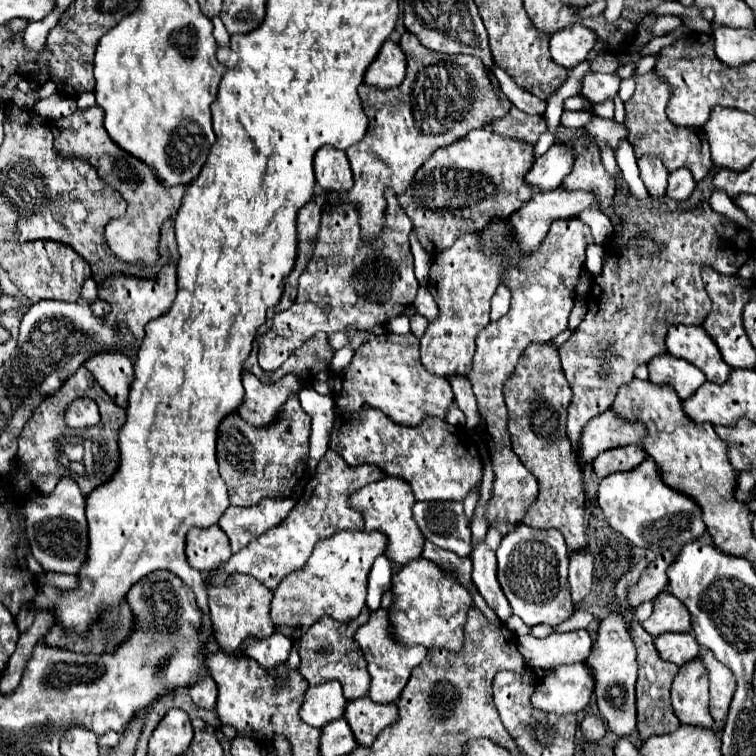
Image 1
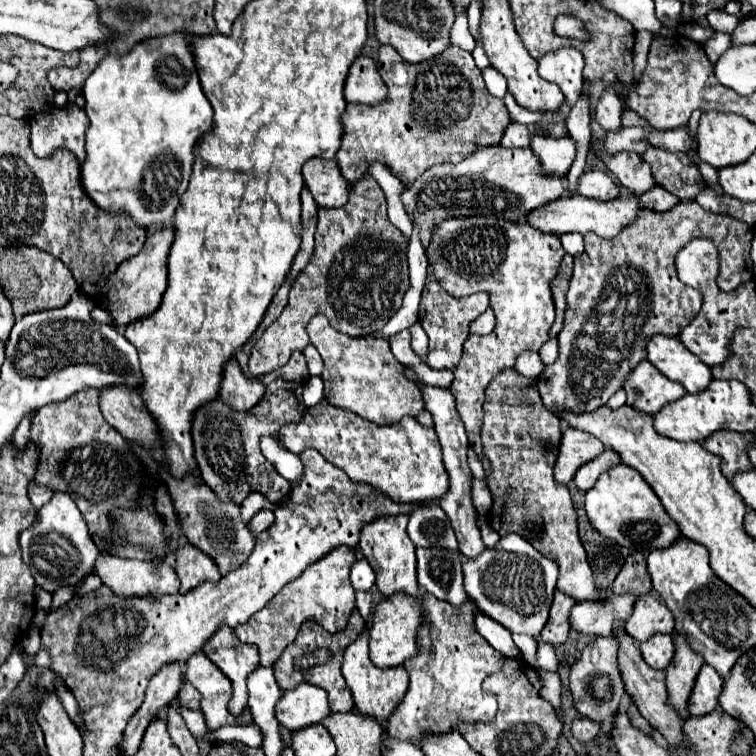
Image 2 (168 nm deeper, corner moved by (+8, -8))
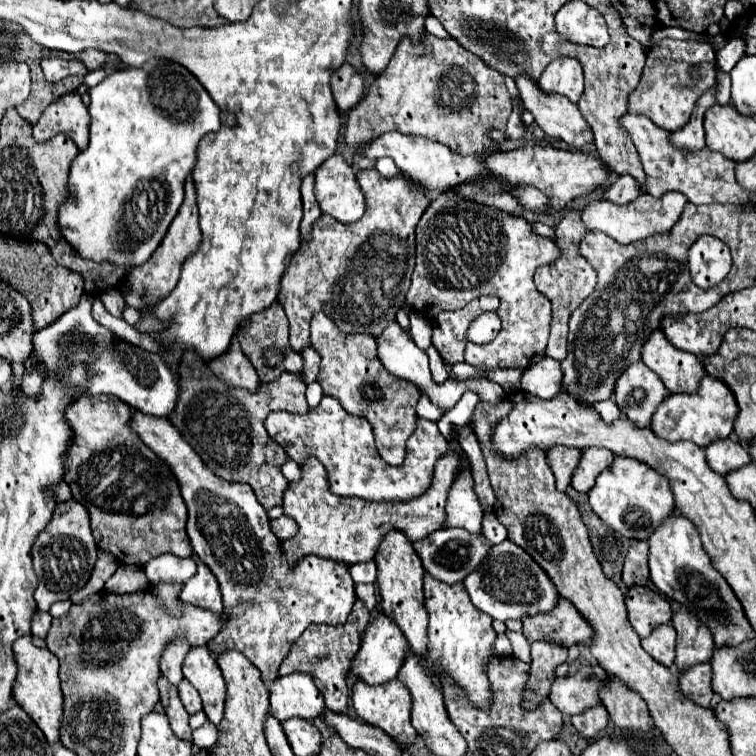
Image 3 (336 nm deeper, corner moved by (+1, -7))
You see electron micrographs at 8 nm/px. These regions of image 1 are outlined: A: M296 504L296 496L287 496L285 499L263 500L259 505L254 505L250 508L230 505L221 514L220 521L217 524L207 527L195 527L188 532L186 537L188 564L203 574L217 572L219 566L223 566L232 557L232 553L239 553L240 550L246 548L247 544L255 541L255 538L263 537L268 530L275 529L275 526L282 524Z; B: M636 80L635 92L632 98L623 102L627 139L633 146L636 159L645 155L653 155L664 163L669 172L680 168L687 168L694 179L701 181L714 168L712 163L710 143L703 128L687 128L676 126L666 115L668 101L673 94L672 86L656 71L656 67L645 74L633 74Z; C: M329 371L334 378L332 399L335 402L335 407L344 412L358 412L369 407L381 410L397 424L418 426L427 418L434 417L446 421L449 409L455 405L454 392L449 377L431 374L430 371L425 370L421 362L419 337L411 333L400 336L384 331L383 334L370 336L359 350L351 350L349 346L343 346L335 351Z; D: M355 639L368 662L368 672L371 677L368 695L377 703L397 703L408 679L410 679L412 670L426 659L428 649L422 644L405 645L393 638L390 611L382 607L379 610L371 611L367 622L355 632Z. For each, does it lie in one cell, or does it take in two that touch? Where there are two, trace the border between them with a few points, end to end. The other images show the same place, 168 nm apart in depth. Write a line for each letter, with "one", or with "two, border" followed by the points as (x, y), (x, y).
A: two, border (217, 523), (228, 538), (232, 552)
B: one
C: two, border (355, 350), (345, 366), (333, 375)
D: one

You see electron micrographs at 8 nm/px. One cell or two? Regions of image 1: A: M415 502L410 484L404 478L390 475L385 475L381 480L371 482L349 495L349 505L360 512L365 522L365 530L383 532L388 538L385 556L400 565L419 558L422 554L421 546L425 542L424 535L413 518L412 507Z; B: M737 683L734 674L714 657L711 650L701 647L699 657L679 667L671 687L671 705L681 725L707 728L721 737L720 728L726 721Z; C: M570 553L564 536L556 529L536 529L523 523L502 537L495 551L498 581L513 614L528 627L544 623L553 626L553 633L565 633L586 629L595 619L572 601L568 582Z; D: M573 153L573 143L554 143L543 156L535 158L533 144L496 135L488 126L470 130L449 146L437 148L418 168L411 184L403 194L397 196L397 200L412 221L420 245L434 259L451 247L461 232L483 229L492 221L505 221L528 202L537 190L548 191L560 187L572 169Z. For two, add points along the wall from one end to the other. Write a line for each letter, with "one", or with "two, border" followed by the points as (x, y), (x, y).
A: one
B: two, border (699, 657), (699, 661), (703, 665), (708, 678), (708, 711), (711, 718), (720, 727)
C: two, border (577, 606), (570, 617), (553, 627)
D: two, border (535, 158), (523, 175), (523, 180), (529, 186), (537, 189)

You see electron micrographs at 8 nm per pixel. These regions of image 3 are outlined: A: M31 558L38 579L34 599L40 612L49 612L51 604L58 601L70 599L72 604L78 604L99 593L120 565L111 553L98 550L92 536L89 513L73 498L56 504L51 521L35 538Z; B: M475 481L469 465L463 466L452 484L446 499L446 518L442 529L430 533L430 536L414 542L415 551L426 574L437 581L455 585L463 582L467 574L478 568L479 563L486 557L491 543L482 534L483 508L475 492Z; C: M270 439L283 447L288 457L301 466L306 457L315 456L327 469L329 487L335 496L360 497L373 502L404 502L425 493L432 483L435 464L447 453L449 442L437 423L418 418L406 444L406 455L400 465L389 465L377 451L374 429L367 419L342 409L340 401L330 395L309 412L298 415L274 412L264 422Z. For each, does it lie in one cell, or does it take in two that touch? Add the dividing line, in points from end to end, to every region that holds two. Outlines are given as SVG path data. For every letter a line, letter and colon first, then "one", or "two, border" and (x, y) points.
A: two, border (98, 550), (97, 558), (86, 583), (70, 598)
B: two, border (442, 528), (461, 527), (471, 533), (481, 534)
C: one

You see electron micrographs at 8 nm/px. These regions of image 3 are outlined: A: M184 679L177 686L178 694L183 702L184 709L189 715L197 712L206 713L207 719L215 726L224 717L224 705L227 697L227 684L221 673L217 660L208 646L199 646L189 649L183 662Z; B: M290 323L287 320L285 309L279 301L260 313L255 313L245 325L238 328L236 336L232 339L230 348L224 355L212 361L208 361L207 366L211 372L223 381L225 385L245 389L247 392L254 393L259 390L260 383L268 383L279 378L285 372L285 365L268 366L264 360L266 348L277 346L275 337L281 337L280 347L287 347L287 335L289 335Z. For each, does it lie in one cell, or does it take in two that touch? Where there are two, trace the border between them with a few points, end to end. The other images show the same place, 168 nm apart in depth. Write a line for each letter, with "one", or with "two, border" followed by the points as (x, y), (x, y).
A: two, border (184, 679), (189, 681), (198, 692), (202, 701), (202, 711)
B: two, border (235, 336), (242, 352), (262, 381)

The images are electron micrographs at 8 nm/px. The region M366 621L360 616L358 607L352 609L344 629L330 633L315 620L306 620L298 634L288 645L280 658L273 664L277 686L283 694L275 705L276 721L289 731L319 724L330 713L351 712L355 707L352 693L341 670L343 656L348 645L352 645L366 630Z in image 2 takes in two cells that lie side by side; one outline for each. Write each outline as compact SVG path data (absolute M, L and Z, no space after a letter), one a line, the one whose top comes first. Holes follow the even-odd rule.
M358 607L352 609L346 627L336 633L324 630L315 620L304 621L294 642L284 649L280 658L273 664L277 686L282 691L287 691L296 688L301 683L313 684L328 693L331 713L351 712L355 707L354 699L342 674L341 666L345 650L366 630L365 626L366 621L360 616Z
M308 683L283 691L275 705L276 721L289 731L319 724L330 713L328 693Z

